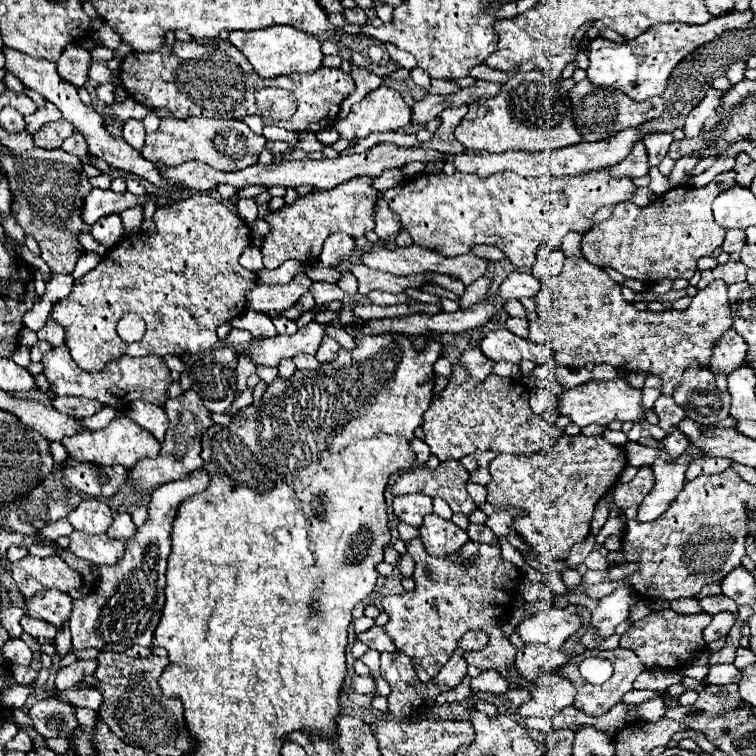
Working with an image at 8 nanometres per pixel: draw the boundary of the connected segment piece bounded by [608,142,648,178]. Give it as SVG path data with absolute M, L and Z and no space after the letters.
M636 142L630 150L630 154L608 168L610 176L614 178L624 178L624 176L646 176L648 174L648 158L646 158L646 150L642 142Z

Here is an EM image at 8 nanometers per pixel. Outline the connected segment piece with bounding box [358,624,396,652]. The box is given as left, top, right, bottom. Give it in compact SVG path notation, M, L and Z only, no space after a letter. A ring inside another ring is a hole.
M374 624L366 634L358 634L358 638L364 642L364 644L368 644L368 648L374 648L374 650L378 650L378 652L394 652L396 650L396 646L394 646L394 642L390 640L390 636L386 636L386 632L384 632L384 626L378 626L378 624Z

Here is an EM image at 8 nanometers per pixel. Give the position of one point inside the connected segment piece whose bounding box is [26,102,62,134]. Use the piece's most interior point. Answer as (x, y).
(48, 113)

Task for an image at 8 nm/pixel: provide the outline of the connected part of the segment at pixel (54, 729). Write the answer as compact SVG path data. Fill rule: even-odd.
M48 696L36 702L28 714L34 720L38 734L42 734L44 738L52 736L68 738L78 728L76 706L72 706L70 702L62 702L56 696Z

